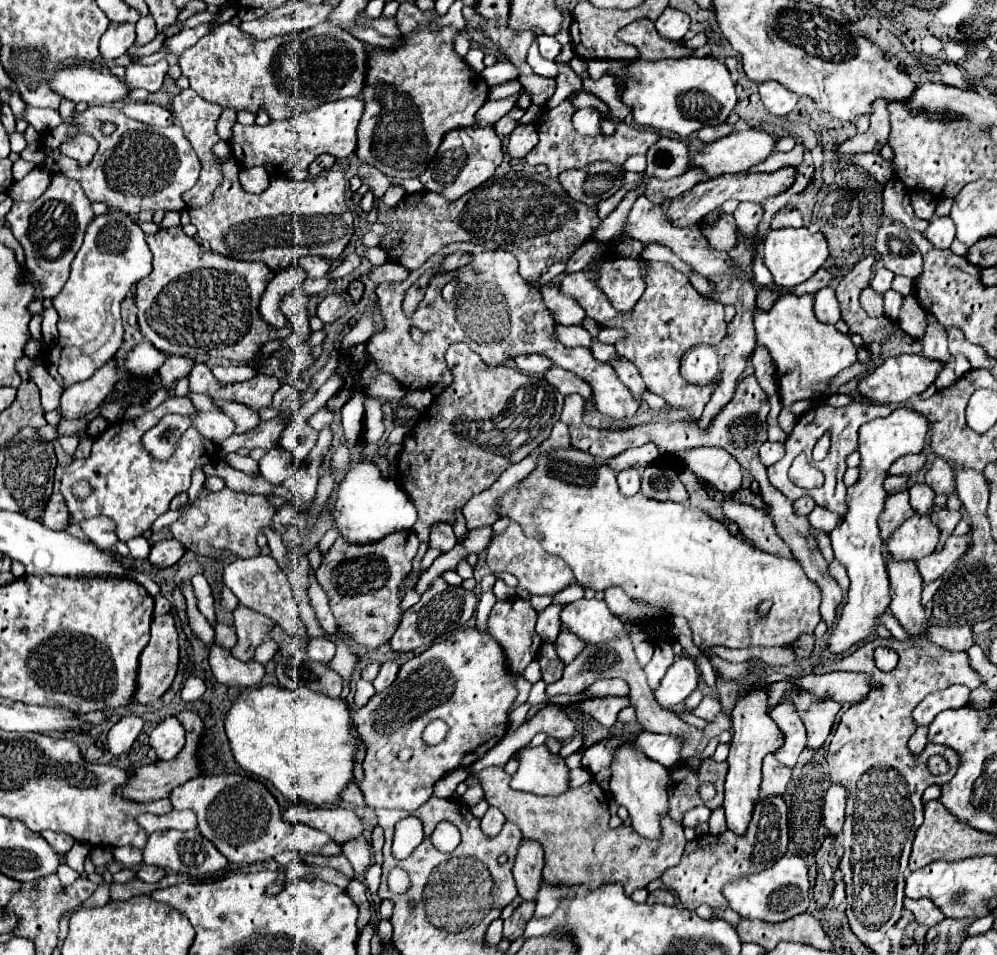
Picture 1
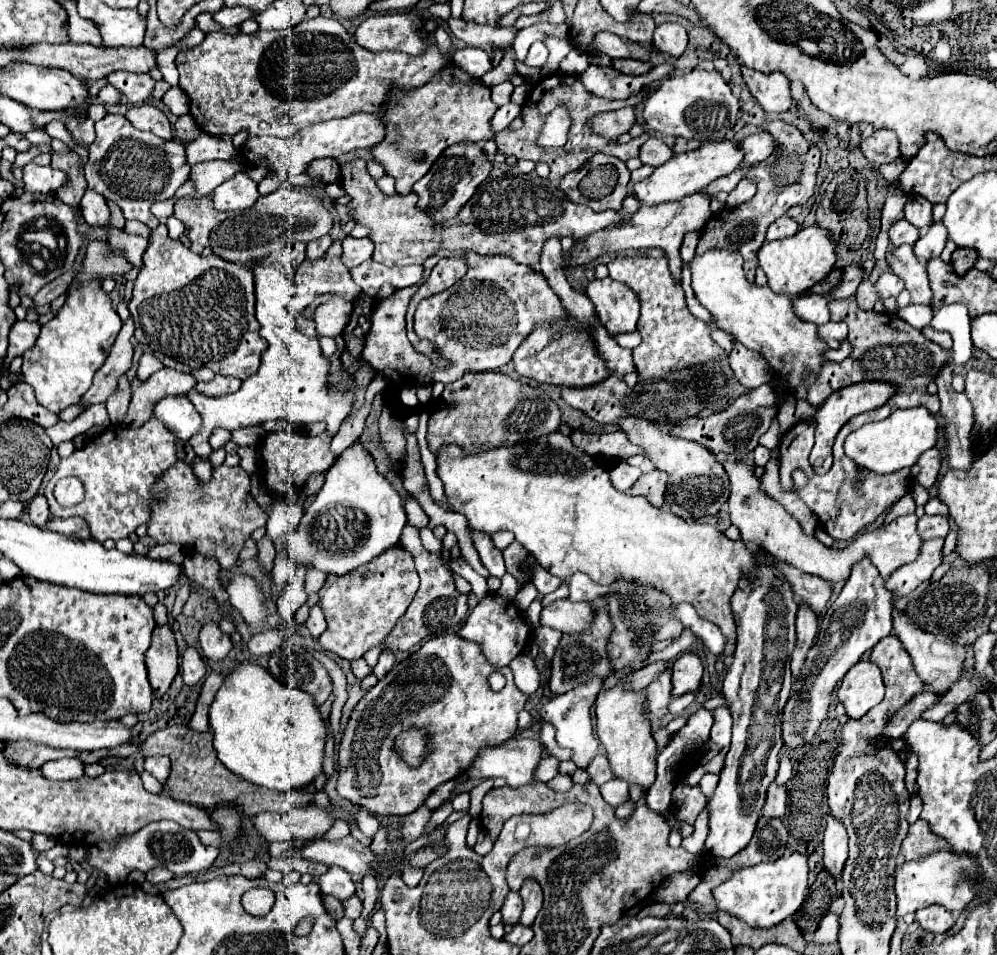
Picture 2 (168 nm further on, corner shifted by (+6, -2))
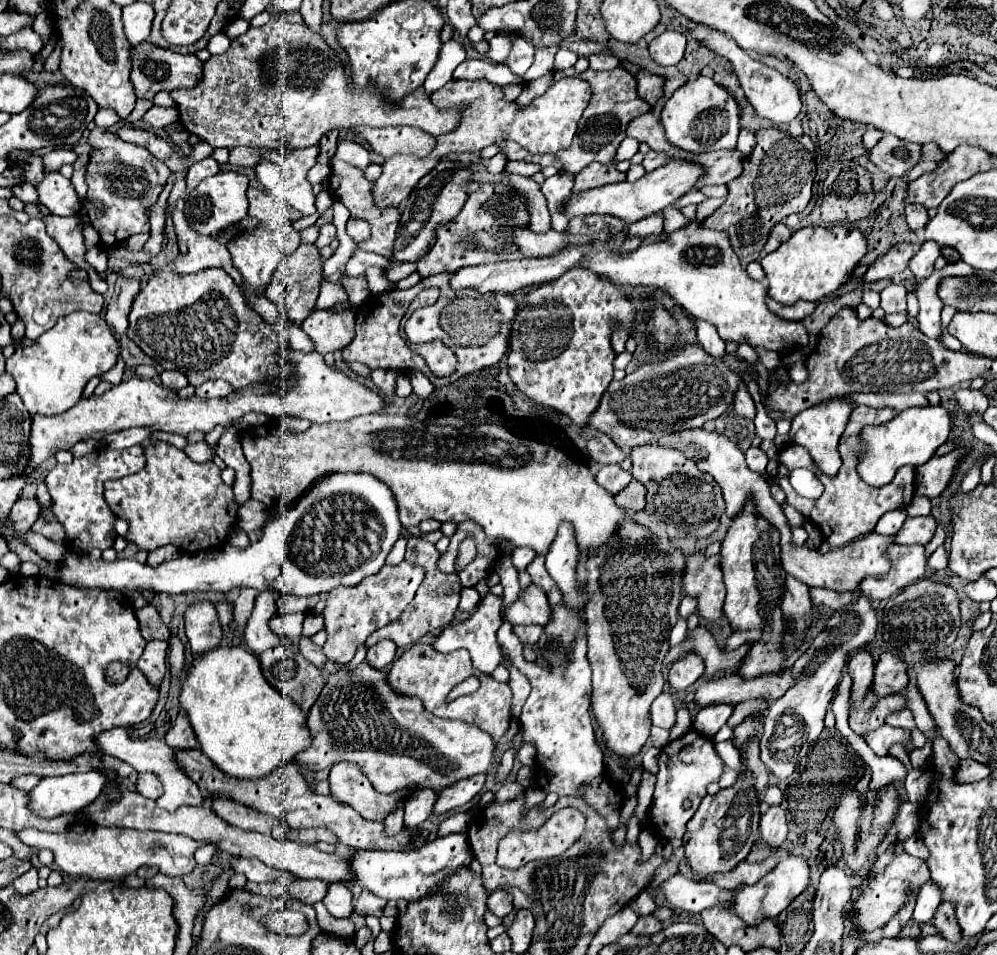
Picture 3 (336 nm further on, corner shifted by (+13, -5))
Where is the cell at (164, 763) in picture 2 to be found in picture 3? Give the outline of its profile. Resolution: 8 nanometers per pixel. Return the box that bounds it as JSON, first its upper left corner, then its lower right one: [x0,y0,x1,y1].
[137,774,163,800]

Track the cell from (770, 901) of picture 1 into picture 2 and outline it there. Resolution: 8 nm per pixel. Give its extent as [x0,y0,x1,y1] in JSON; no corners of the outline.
[714,853,808,927]

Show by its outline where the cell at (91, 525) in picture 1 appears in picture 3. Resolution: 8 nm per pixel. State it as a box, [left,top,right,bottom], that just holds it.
[31,520,65,544]

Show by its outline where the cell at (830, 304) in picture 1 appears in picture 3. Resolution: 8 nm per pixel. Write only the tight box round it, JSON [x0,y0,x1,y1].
[765,296,815,320]

